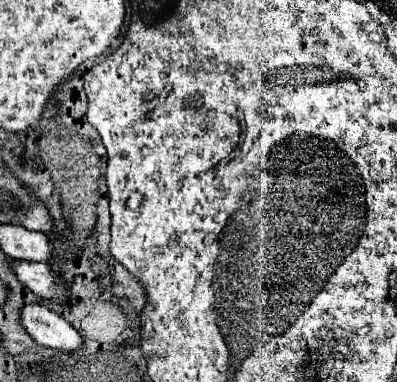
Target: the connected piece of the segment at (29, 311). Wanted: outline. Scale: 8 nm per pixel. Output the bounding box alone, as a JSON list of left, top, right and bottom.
[20,304,84,352]

